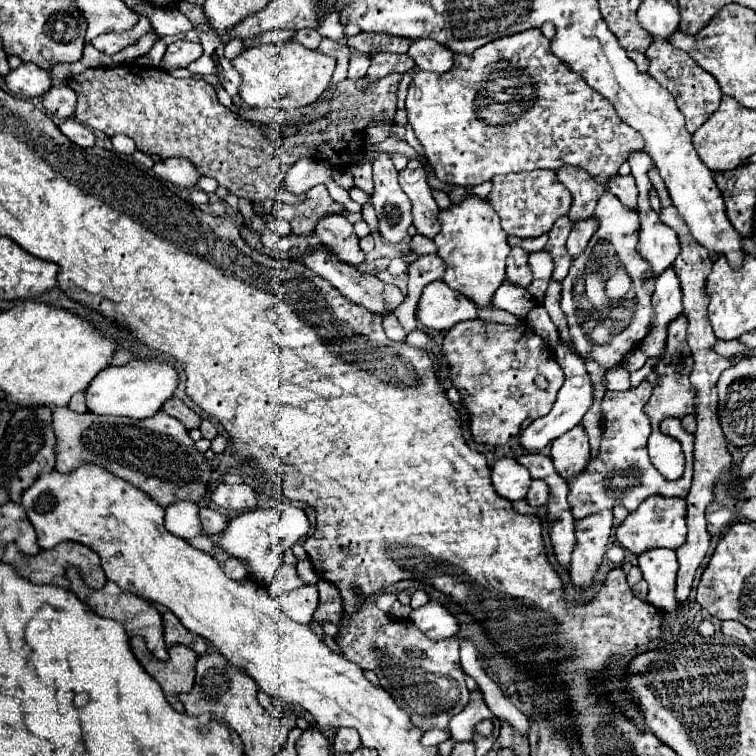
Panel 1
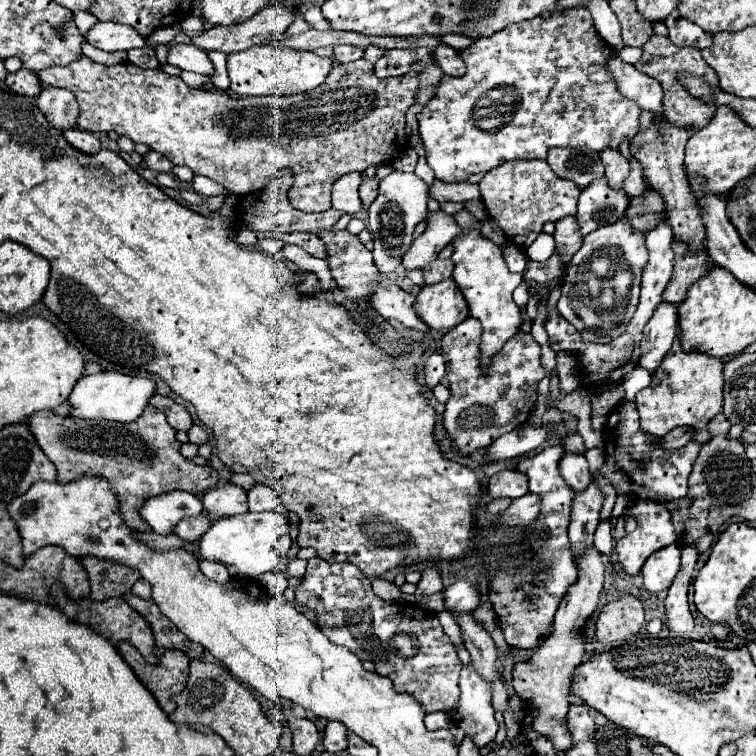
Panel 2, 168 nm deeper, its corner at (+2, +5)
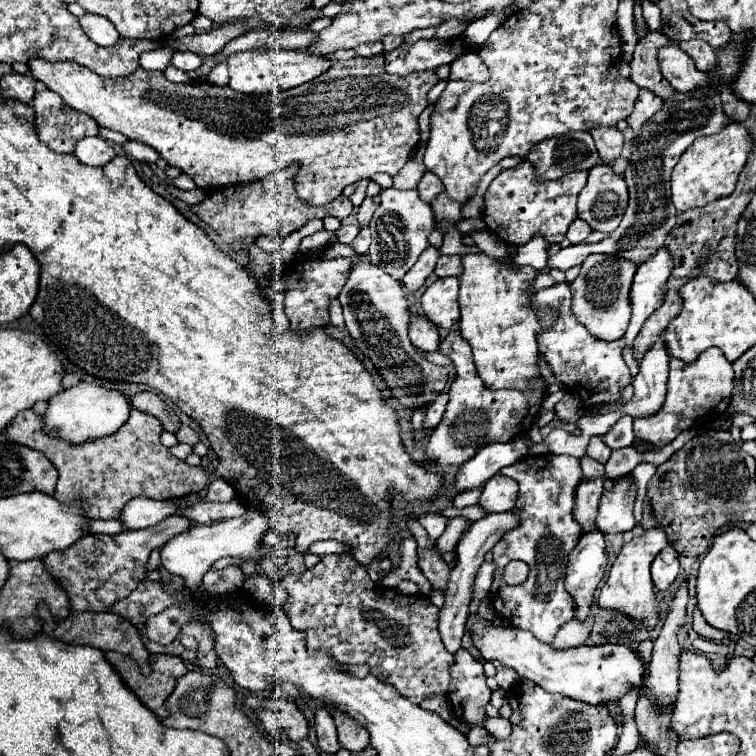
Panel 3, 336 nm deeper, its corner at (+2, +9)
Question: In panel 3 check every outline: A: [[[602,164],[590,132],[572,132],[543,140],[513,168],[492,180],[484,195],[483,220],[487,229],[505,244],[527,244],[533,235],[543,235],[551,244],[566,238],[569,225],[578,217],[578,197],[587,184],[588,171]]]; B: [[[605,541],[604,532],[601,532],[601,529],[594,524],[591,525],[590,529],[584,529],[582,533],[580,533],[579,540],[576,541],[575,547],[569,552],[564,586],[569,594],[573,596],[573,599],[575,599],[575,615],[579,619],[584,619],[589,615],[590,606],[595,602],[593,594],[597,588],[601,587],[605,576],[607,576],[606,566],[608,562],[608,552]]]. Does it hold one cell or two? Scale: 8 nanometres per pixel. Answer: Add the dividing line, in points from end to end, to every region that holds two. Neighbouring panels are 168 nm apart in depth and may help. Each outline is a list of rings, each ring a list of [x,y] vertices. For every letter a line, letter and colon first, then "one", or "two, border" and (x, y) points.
A: two, border (527, 157), (536, 169), (536, 174), (542, 178), (555, 179), (571, 171), (587, 171)
B: one

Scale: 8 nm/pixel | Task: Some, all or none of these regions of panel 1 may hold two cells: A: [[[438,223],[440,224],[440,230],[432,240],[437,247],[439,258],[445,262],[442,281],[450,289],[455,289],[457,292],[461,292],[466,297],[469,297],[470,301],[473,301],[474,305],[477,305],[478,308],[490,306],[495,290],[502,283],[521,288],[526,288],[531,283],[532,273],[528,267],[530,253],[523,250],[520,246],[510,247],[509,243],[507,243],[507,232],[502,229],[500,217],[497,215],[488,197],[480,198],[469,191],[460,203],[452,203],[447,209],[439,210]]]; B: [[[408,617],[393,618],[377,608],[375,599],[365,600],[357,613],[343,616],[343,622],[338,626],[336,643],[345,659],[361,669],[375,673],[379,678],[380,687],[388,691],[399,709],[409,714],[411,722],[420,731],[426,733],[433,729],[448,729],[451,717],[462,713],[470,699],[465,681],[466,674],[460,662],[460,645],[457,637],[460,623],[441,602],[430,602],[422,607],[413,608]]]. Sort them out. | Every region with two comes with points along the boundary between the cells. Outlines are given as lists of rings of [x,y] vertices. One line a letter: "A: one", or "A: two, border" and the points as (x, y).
A: two, border (512, 247), (505, 259), (504, 282)
B: two, border (408, 619), (434, 640), (440, 640), (453, 635), (456, 636)

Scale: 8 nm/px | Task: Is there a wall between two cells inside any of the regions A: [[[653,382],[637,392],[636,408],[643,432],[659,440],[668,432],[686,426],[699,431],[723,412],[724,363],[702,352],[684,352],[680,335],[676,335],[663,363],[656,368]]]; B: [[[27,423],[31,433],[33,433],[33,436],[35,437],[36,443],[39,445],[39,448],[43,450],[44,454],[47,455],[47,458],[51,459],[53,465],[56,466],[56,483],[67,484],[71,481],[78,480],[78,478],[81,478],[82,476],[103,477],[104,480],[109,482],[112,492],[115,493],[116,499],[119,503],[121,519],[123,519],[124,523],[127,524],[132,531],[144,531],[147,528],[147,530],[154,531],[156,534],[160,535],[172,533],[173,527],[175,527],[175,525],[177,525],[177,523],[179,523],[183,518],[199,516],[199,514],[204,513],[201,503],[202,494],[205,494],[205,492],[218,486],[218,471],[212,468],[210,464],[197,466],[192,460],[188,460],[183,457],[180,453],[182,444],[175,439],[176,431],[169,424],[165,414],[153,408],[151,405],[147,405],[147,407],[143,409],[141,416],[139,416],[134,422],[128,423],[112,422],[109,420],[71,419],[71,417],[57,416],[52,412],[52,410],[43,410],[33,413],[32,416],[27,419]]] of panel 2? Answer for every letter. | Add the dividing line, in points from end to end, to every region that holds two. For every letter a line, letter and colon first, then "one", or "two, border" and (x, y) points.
A: one
B: two, border (200, 498), (193, 493), (180, 489), (149, 497), (140, 506), (138, 512), (146, 527)

